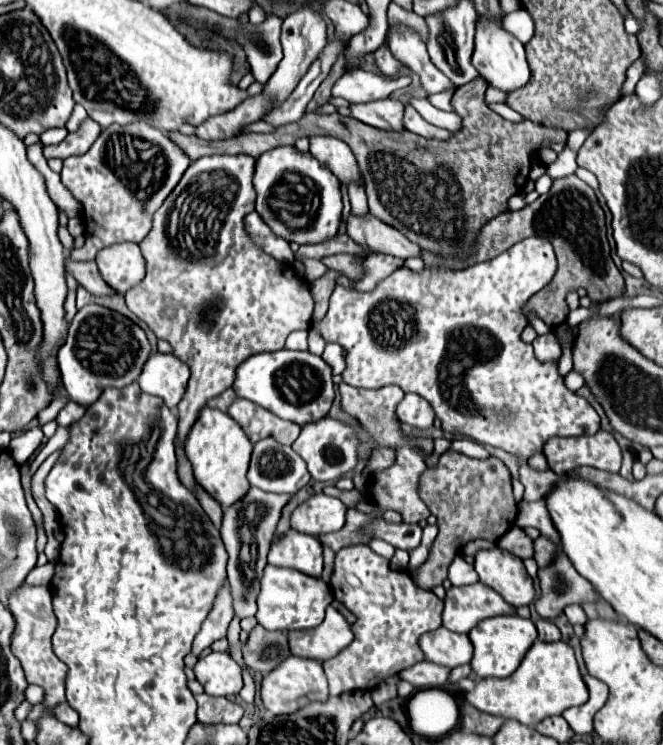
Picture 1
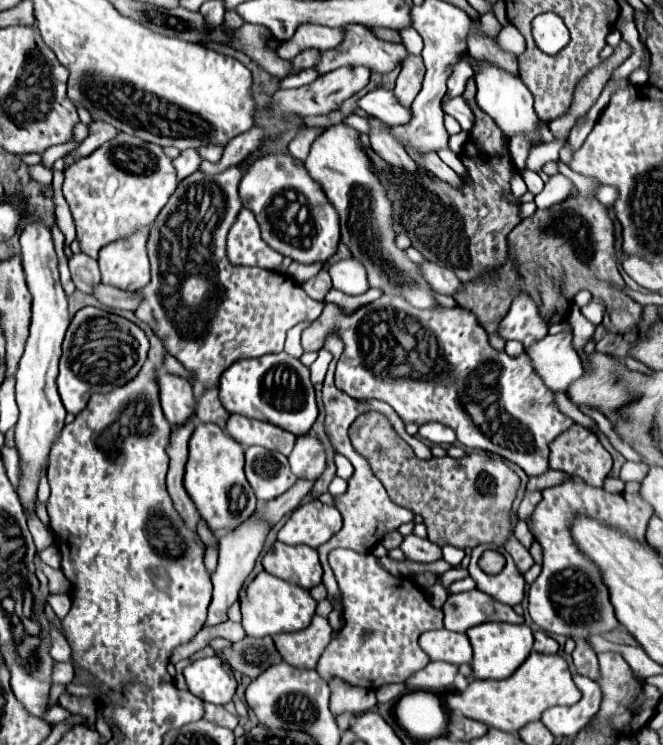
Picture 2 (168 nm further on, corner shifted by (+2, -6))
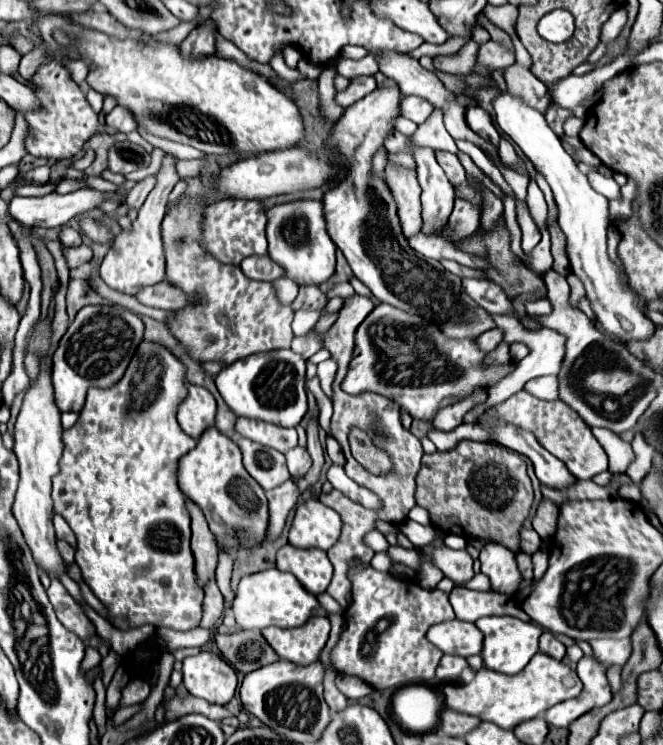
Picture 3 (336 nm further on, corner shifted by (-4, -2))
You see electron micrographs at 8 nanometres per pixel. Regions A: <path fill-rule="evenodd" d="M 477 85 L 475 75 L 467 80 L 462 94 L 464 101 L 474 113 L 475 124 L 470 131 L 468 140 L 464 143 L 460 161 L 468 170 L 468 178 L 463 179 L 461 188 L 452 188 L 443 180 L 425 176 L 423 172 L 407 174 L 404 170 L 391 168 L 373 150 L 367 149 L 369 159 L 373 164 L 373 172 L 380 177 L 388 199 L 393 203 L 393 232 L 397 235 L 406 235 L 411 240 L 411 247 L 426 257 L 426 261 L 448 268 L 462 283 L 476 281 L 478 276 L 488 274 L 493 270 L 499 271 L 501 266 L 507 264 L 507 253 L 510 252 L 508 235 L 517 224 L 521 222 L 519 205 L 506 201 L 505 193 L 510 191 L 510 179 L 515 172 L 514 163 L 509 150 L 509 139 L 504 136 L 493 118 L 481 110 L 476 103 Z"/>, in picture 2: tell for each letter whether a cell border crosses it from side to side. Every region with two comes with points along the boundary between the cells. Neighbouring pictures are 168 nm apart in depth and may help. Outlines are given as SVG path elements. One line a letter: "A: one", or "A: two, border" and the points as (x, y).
A: one

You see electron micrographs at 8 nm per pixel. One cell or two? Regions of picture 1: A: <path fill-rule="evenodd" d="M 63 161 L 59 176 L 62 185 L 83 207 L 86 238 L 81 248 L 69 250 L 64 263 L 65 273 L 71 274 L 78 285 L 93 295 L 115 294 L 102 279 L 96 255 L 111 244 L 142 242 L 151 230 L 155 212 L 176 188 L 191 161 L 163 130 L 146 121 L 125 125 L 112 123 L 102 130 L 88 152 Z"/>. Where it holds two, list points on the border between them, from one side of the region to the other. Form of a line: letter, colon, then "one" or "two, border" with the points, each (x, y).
A: two, border (67, 256), (76, 260), (94, 261)

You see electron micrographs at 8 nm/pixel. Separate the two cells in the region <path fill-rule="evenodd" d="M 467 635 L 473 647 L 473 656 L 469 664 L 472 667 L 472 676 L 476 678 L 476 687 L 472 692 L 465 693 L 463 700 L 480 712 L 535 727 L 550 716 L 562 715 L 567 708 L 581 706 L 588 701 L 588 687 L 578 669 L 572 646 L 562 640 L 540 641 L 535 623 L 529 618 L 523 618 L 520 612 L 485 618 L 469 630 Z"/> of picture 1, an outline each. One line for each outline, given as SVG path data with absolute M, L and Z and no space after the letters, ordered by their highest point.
M520 612L512 615L500 615L481 620L467 634L473 647L473 656L469 662L472 676L476 679L495 677L504 679L518 669L529 648L538 639L538 629L529 618L523 618Z
M537 639L513 674L504 679L476 679L476 687L472 692L465 693L463 700L485 714L535 727L550 716L562 715L567 708L581 706L588 701L588 687L578 667L570 644L562 640L543 642Z

